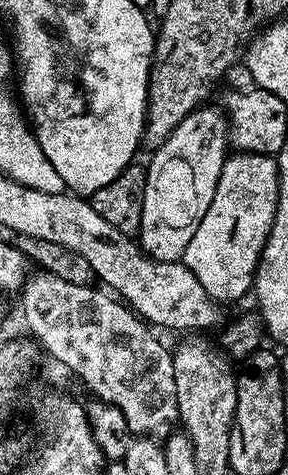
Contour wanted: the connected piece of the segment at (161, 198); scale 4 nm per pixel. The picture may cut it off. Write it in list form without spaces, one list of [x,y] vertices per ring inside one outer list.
[[[201,106],[178,122],[176,129],[166,138],[161,148],[151,153],[152,161],[147,161],[146,194],[142,198],[142,222],[138,233],[138,243],[145,254],[153,260],[179,261],[184,255],[186,246],[190,246],[190,238],[198,231],[198,222],[206,218],[206,210],[210,210],[210,202],[214,202],[214,190],[218,186],[218,178],[222,174],[222,166],[230,152],[228,139],[228,121],[221,109]]]

